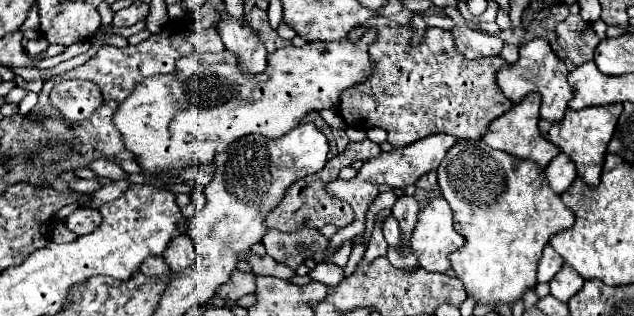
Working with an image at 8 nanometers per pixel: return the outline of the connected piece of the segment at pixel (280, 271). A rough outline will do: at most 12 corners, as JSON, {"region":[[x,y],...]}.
{"region":[[253,252],[239,254],[253,266],[257,276],[291,280],[295,270],[275,262],[269,256]]}

